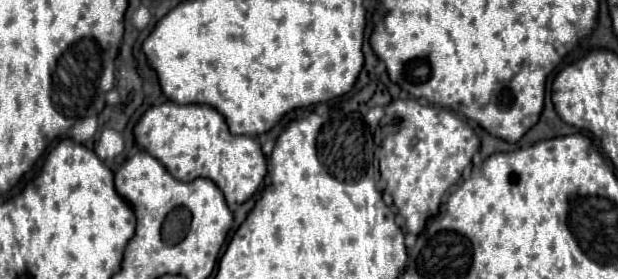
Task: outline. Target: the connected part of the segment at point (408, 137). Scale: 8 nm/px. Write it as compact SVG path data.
M397 99L387 105L387 113L381 119L381 131L387 131L377 153L385 191L393 197L399 215L405 219L405 229L419 235L425 223L439 213L445 191L453 187L471 165L471 159L481 145L479 137L457 113L413 99Z

